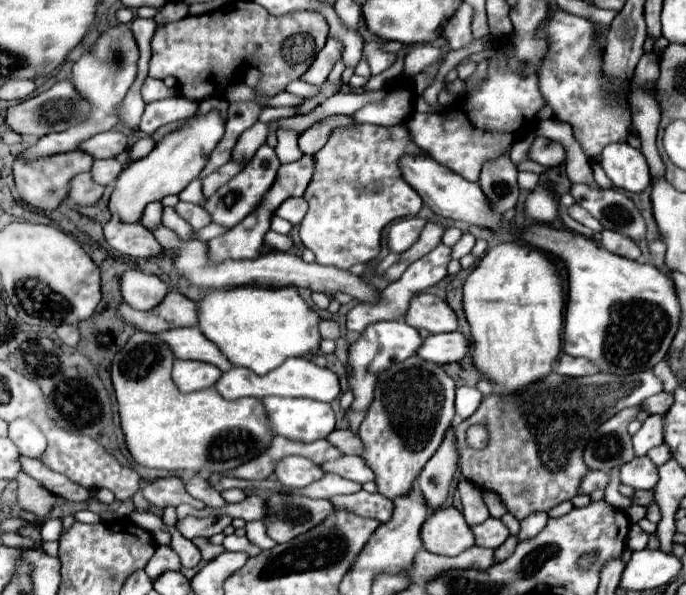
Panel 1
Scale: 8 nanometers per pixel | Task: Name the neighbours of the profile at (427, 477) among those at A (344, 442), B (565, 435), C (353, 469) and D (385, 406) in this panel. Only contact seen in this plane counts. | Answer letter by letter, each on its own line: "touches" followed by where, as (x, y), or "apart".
A: apart
B: touches (457, 450)
C: apart
D: touches (433, 454)

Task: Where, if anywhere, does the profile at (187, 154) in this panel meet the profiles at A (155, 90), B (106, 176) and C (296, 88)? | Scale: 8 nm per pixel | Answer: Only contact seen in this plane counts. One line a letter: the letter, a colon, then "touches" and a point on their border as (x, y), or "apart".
A: apart
B: touches (119, 174)
C: apart

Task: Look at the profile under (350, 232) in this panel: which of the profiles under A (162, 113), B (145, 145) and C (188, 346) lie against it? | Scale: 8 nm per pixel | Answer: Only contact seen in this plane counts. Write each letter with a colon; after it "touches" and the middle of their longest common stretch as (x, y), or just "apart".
A: apart
B: apart
C: apart

